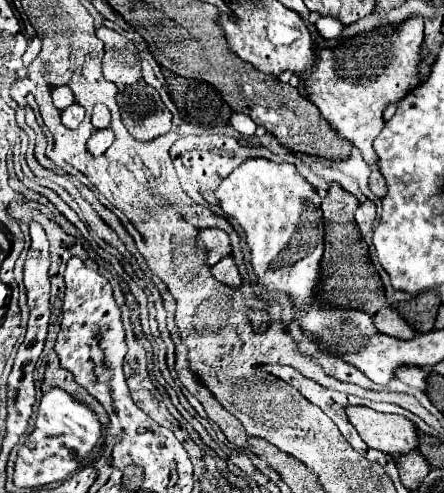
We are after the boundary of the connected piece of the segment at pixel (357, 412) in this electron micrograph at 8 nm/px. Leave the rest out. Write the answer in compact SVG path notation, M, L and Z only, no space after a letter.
M365 406L347 408L349 422L367 446L391 456L401 456L419 448L417 426L405 416L379 414Z

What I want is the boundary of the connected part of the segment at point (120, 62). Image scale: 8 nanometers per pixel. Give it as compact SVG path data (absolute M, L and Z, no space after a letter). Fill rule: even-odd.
M105 26L97 28L95 34L105 44L103 76L109 82L113 82L117 88L137 84L143 78L143 72L135 44Z

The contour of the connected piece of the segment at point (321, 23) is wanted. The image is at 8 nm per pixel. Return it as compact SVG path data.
M321 16L317 20L317 30L323 38L333 40L333 38L341 38L341 32L345 30L345 24L339 18L333 18L333 16Z

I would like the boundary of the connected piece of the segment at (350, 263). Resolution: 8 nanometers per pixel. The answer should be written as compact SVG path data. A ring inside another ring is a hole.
M333 182L327 196L323 198L321 210L325 220L325 254L323 254L323 284L319 290L319 296L323 302L337 304L341 308L357 308L367 314L371 314L375 326L379 332L387 336L395 336L401 340L411 340L417 336L417 332L399 316L399 312L393 312L389 302L383 294L383 284L379 280L379 274L373 264L369 264L369 248L361 240L361 234L367 234L375 220L375 204L371 200L359 204L357 198L343 190L341 184ZM355 212L355 220L353 220ZM357 222L357 226L355 226Z

